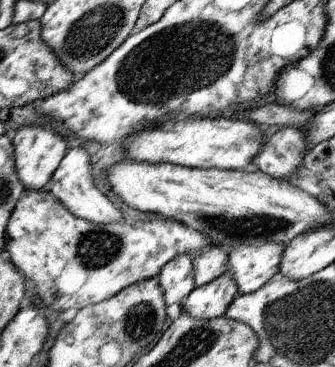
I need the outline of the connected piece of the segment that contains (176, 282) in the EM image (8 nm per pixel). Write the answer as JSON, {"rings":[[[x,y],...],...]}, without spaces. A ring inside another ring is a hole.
{"rings":[[[188,254],[176,255],[159,271],[156,277],[159,279],[160,287],[163,288],[168,305],[182,304],[196,287],[194,271],[192,257]]]}

